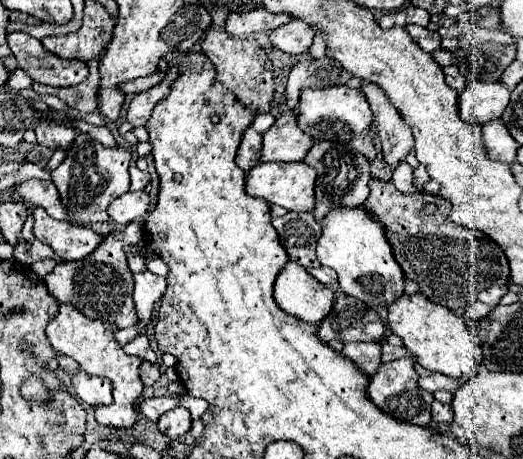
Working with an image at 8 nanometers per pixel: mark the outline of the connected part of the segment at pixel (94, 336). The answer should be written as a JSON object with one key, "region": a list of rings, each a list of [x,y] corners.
{"region":[[[60,303],[58,315],[46,327],[48,341],[52,343],[52,347],[58,353],[74,357],[78,361],[80,369],[90,373],[90,375],[104,375],[104,377],[112,379],[114,401],[110,405],[96,407],[96,421],[102,425],[108,425],[108,427],[128,429],[136,421],[134,407],[138,405],[142,389],[144,389],[144,385],[140,381],[140,365],[142,363],[134,355],[128,355],[122,349],[122,345],[118,345],[114,333],[116,333],[116,325],[88,319],[86,315],[76,311],[76,307],[70,307],[70,303]]]}

